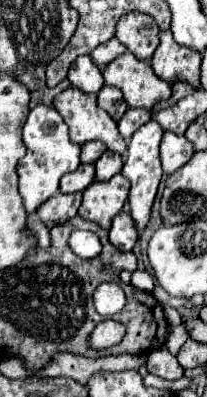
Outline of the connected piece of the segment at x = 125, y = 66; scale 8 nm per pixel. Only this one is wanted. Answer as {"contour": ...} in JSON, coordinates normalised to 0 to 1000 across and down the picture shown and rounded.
{"contour":[[[633,131],[527,156],[498,176],[498,196],[507,212],[594,232],[594,247],[633,272],[729,277],[758,257],[826,242],[826,217],[749,191],[720,156],[662,151]]]}

